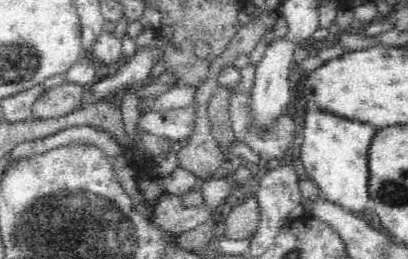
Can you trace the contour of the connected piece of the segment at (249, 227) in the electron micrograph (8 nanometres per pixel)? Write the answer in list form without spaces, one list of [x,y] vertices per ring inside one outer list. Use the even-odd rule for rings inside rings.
[[[257,195],[245,199],[243,203],[231,205],[226,211],[225,238],[232,240],[247,239],[254,235],[260,222],[260,205]]]

